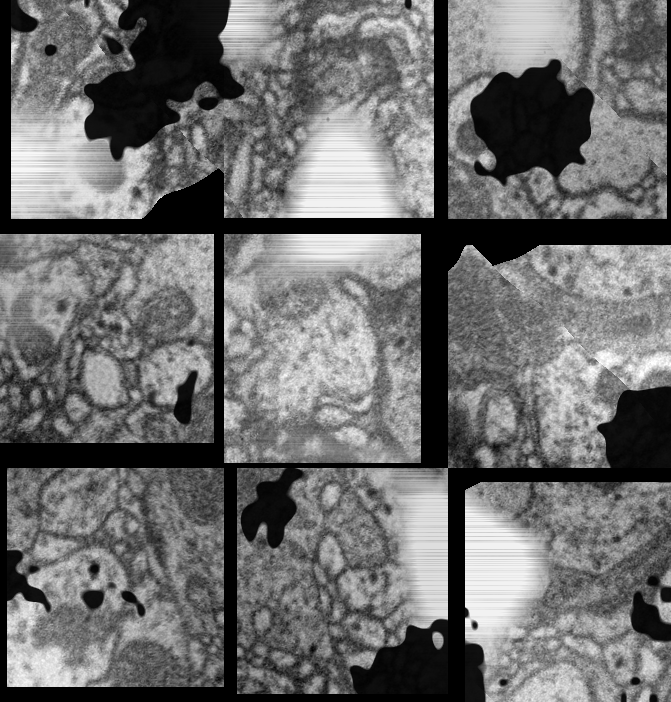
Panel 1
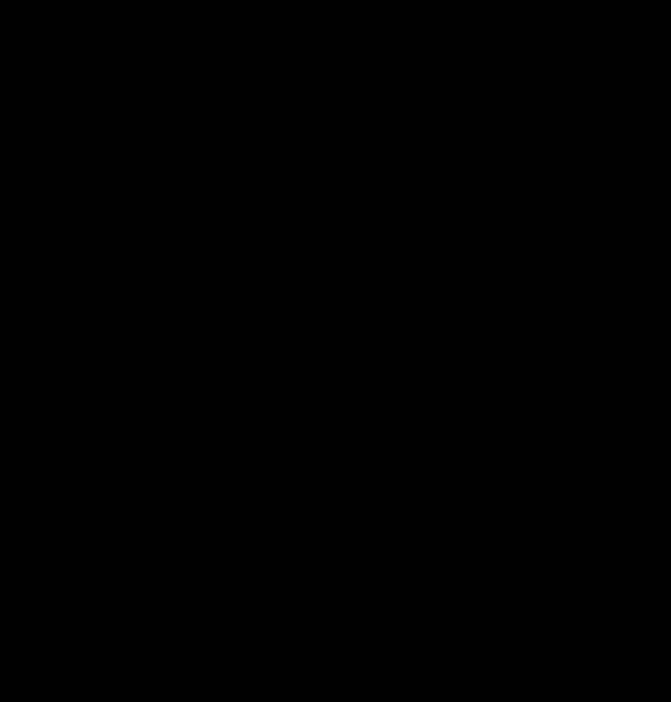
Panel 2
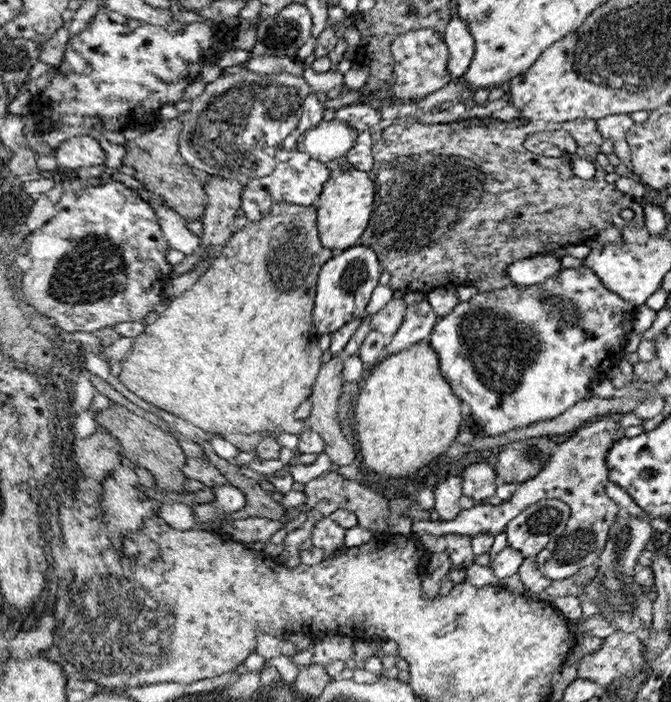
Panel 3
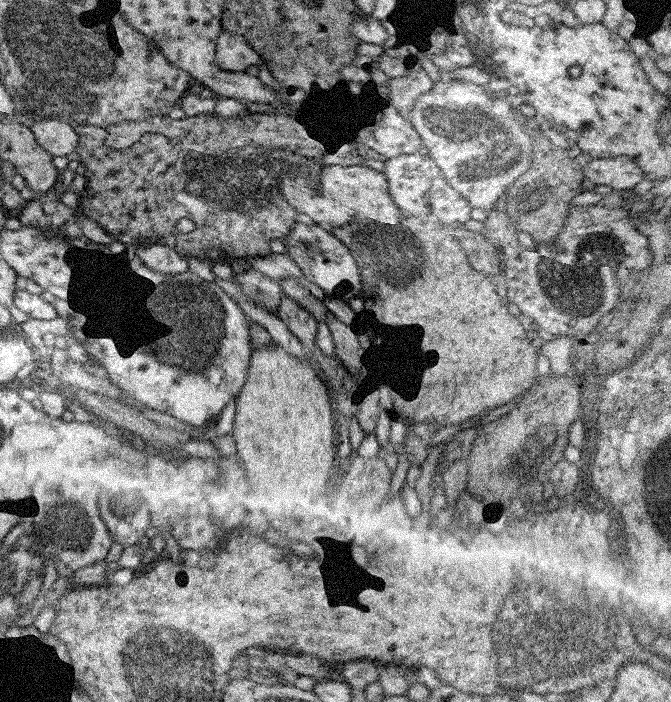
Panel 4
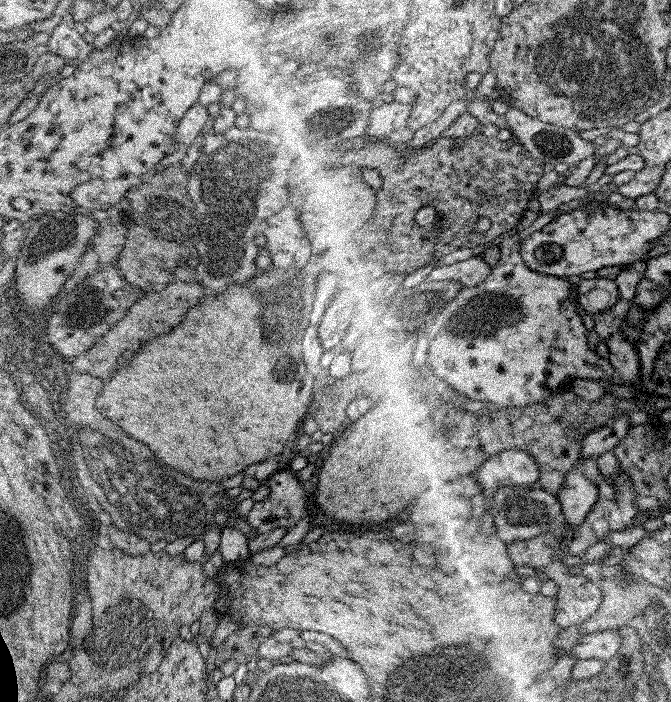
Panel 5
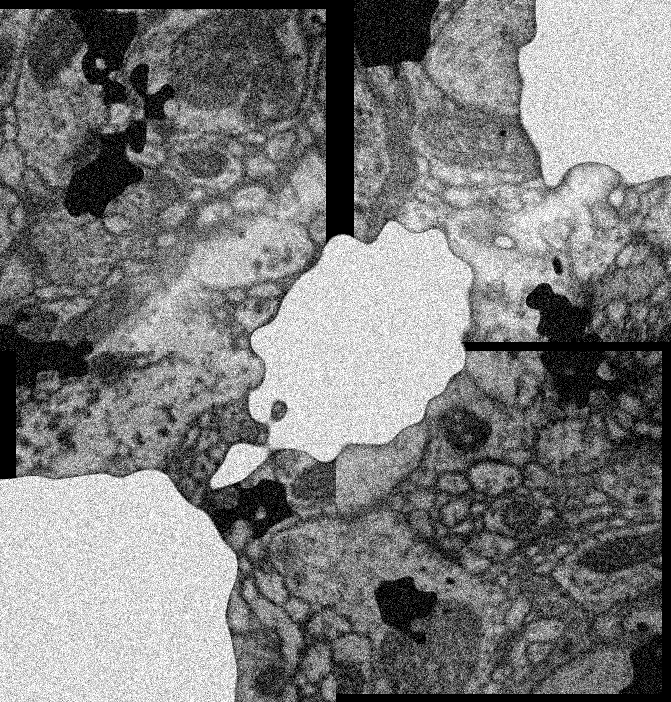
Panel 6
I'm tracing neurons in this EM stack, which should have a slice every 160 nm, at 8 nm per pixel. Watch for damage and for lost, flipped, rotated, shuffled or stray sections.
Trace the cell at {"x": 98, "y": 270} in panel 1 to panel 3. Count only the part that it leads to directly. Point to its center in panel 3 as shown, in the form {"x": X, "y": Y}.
{"x": 225, "y": 196}

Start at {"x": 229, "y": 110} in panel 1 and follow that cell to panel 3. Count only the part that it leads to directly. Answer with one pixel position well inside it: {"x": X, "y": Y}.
{"x": 328, "y": 388}

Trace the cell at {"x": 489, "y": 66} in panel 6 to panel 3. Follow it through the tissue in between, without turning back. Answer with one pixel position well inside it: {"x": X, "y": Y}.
{"x": 248, "y": 351}

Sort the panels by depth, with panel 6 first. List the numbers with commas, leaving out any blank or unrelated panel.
6, 5, 4, 3, 1

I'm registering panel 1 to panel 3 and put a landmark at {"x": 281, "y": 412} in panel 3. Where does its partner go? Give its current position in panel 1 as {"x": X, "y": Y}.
{"x": 578, "y": 47}

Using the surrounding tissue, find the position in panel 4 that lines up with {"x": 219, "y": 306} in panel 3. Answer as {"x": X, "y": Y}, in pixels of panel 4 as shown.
{"x": 455, "y": 285}

